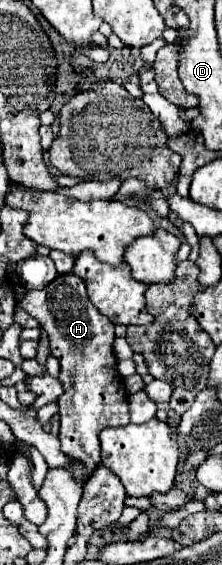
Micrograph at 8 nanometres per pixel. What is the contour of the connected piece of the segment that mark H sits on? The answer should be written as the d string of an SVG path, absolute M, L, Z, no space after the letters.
M58 275L50 285L38 291L28 291L18 303L20 309L28 311L50 339L50 351L60 361L60 383L64 393L58 399L60 405L60 443L62 453L74 457L86 467L88 477L100 463L100 441L98 433L104 427L120 427L130 423L128 413L128 391L122 385L122 377L116 369L116 357L112 353L114 325L106 321L90 305L84 281L68 275Z

